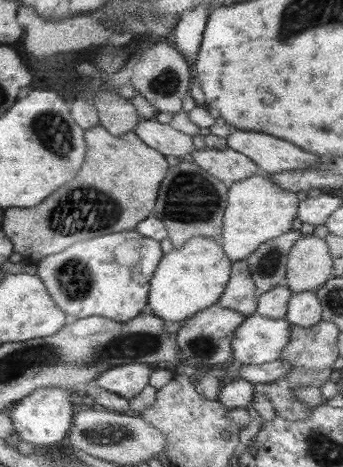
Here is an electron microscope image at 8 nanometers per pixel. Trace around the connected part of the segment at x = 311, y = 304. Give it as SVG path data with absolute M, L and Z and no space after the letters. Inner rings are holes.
M313 291L293 293L285 319L290 325L308 328L321 320L321 306Z

